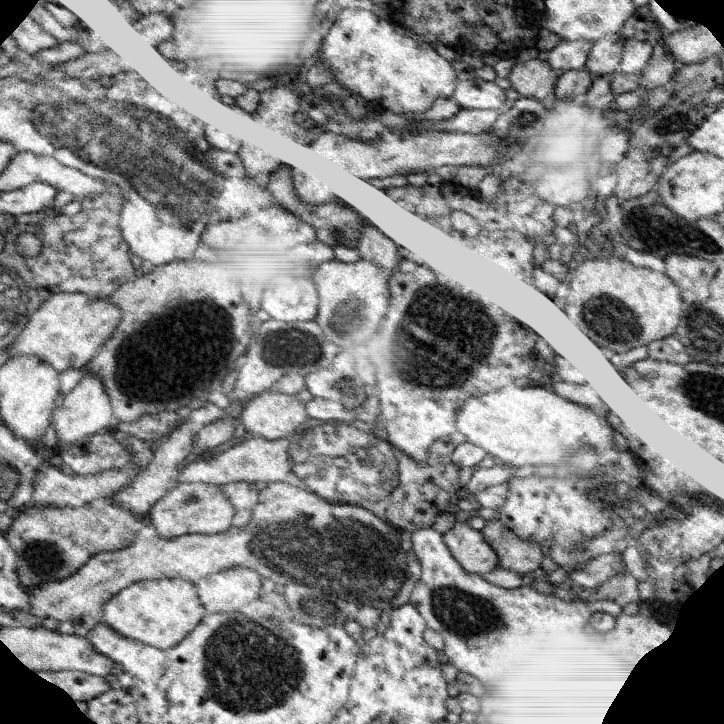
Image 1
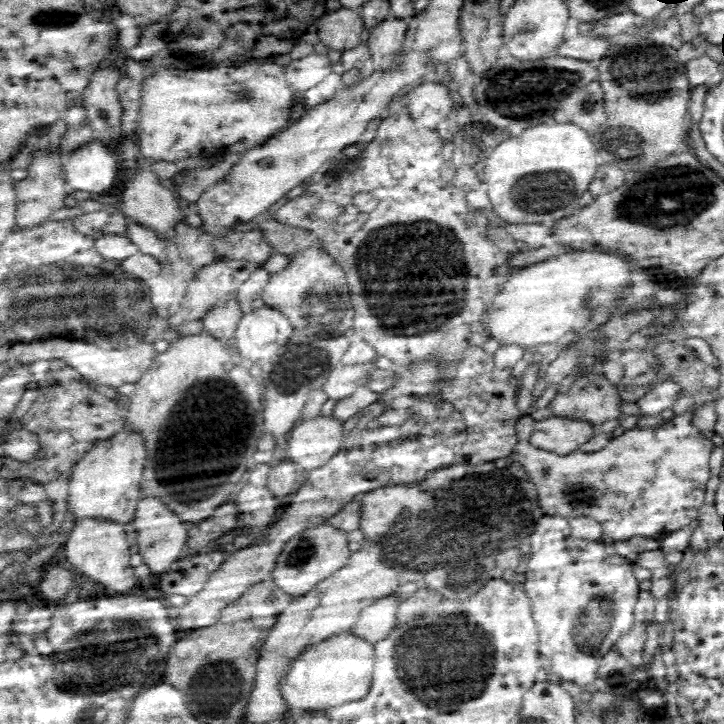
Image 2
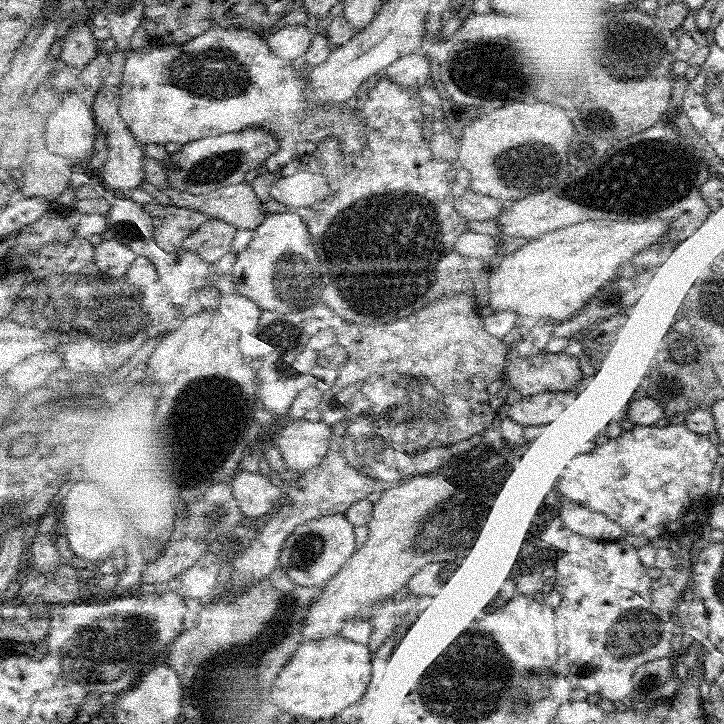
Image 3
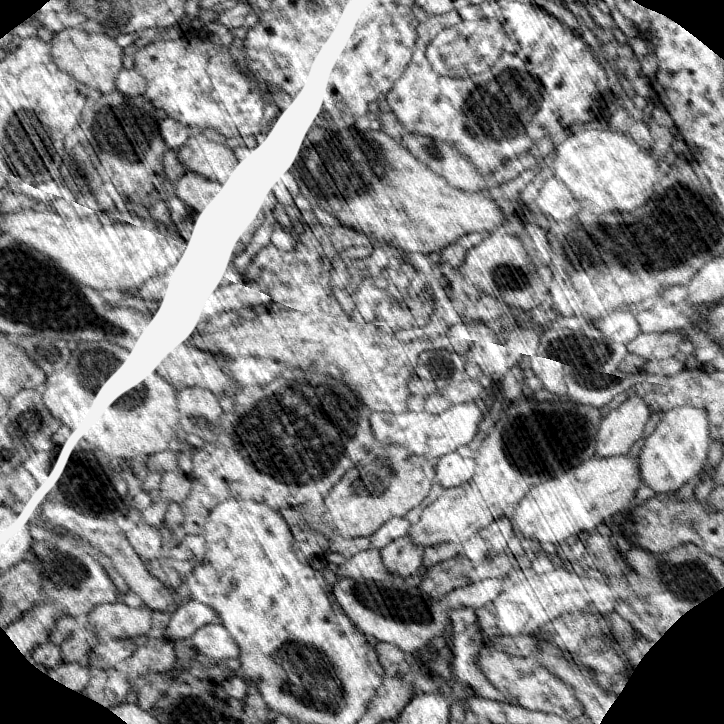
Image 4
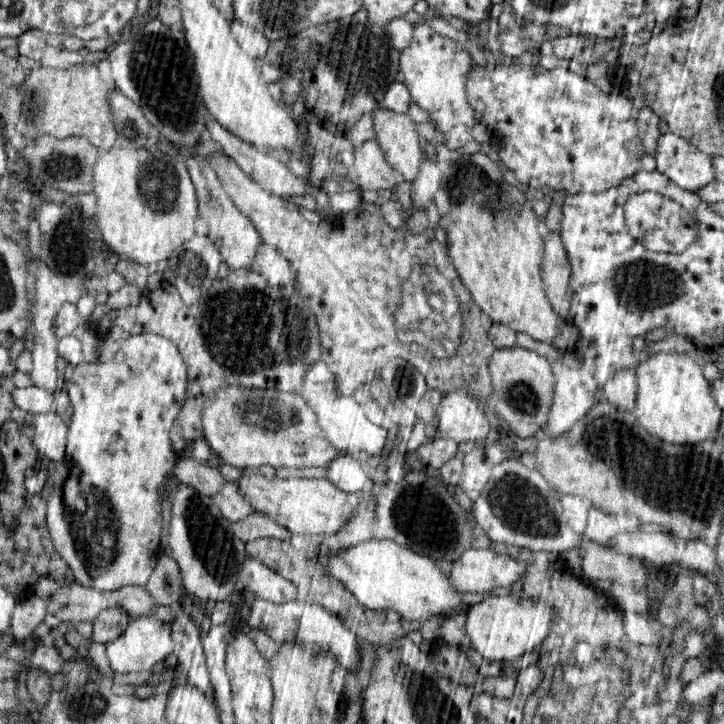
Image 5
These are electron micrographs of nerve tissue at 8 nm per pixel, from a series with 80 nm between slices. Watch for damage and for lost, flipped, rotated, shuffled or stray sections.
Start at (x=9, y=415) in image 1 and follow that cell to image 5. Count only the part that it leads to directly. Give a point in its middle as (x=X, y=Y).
(x=500, y=628)

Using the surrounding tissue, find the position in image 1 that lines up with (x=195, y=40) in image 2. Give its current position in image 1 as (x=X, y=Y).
(x=412, y=0)

